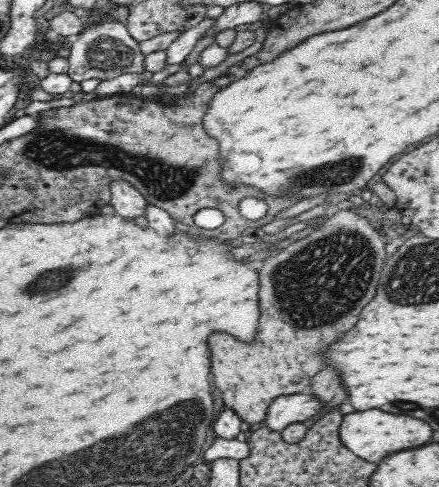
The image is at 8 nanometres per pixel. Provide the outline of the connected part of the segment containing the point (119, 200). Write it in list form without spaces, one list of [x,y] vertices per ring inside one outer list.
[[[116,180],[109,183],[110,205],[115,208],[117,215],[126,221],[134,221],[137,217],[143,217],[148,204],[138,189],[135,189],[125,180]]]

